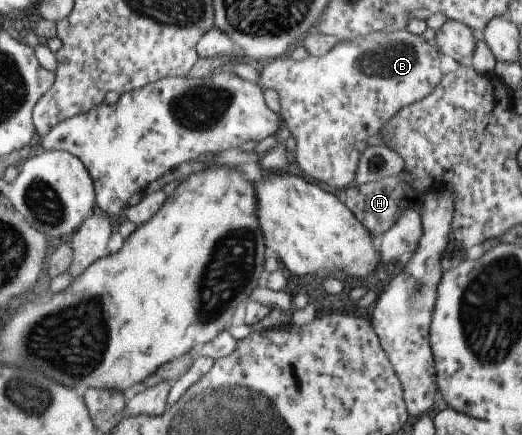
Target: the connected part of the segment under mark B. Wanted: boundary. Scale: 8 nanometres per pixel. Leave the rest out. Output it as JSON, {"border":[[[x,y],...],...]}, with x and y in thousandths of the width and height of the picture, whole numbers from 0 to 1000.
{"border":[[[782,69],[759,74],[713,74],[701,83],[648,94],[617,131],[559,138],[544,126],[529,138],[496,147],[492,198],[523,207],[536,228],[538,290],[552,297],[565,336],[557,345],[563,370],[598,414],[621,418],[630,432],[661,432],[680,414],[686,359],[705,336],[703,322],[770,248],[820,221],[845,189],[845,129],[816,97],[812,83],[785,78]]]}

